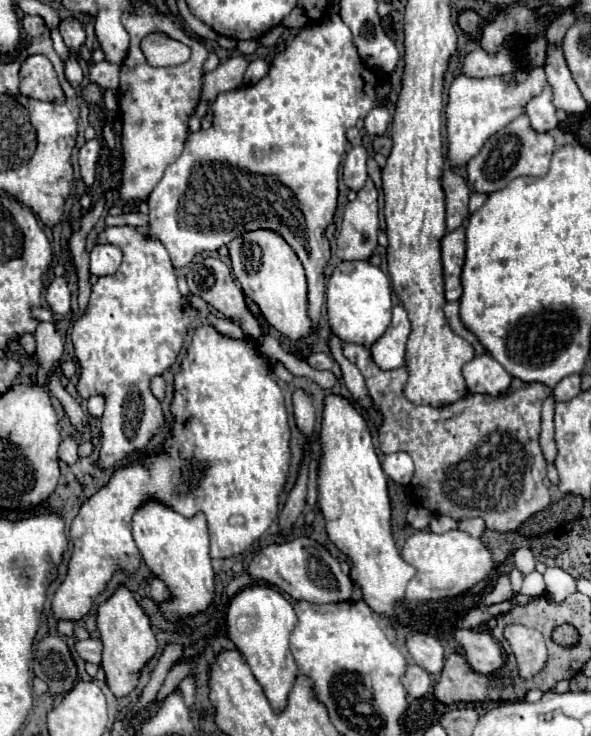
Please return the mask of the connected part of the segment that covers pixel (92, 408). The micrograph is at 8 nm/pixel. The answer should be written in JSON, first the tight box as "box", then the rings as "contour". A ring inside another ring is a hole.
{"box":[88,396,104,418],"contour":[[[92,396],[88,400],[88,414],[92,418],[100,418],[102,412],[104,412],[104,398],[102,396]]]}

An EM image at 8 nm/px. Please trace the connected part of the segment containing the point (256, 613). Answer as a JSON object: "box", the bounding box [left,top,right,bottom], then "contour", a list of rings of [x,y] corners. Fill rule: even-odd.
{"box":[226,584,298,710],"contour":[[[250,584],[242,588],[230,600],[226,612],[226,636],[244,654],[248,666],[252,668],[252,674],[264,688],[264,694],[274,710],[282,710],[286,706],[288,692],[292,690],[294,678],[298,676],[298,666],[288,646],[288,638],[296,628],[296,622],[298,618],[292,604],[280,594],[276,586],[270,584]]]}

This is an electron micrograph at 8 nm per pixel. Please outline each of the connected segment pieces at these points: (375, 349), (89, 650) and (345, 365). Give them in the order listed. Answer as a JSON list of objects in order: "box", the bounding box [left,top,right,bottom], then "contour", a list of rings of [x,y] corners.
[{"box":[370,304,410,370],"contour":[[[398,304],[392,312],[392,322],[388,330],[370,346],[372,360],[380,370],[392,370],[404,366],[404,352],[406,352],[406,338],[410,332],[408,314],[402,304]]]},{"box":[74,638,102,664],"contour":[[[88,638],[88,640],[76,640],[74,644],[78,656],[86,662],[92,662],[92,664],[100,664],[102,660],[102,644],[98,638]]]},{"box":[330,334,382,426],"contour":[[[332,334],[330,336],[330,350],[332,350],[332,356],[334,356],[334,360],[340,364],[340,368],[342,368],[342,378],[344,378],[344,384],[346,384],[346,388],[350,390],[350,394],[352,394],[352,398],[362,406],[362,408],[368,408],[370,410],[370,416],[372,416],[372,420],[374,420],[374,424],[378,426],[380,422],[382,422],[382,416],[372,408],[372,400],[370,400],[370,396],[368,396],[368,392],[366,392],[366,386],[364,386],[364,378],[362,378],[362,374],[360,374],[360,370],[342,354],[342,346],[340,346],[342,342]]]}]

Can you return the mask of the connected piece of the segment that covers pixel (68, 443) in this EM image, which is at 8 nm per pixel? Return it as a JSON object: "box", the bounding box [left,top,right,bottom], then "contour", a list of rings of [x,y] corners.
{"box":[58,438,78,464],"contour":[[[64,438],[64,442],[60,444],[60,450],[58,450],[58,458],[66,464],[74,464],[78,460],[76,448],[78,448],[78,442],[74,442],[74,438]]]}

